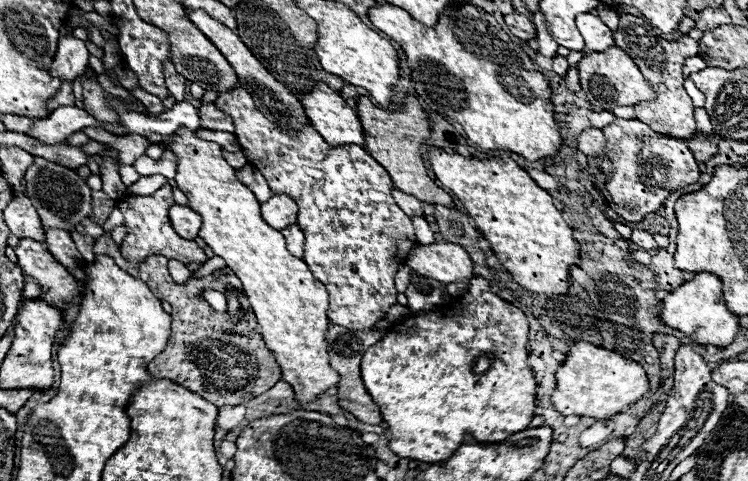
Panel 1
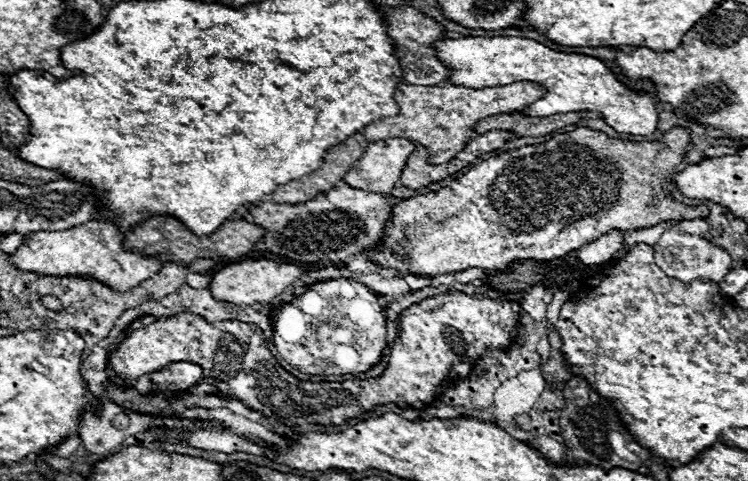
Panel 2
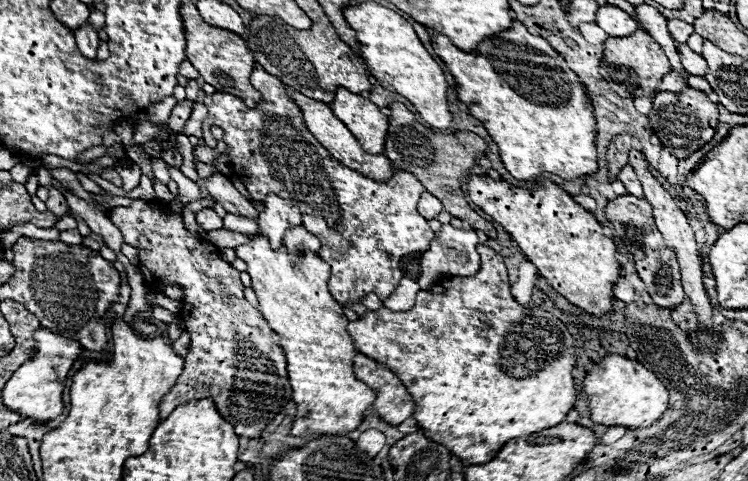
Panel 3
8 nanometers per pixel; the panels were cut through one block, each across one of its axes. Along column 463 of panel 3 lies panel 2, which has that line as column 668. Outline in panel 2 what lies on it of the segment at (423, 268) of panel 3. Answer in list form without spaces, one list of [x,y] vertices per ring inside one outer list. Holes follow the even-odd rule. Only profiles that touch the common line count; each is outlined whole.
[[[668,228],[660,236],[658,244],[654,244],[654,260],[670,278],[686,284],[690,284],[692,280],[714,280],[718,284],[732,268],[732,256],[724,248],[708,242],[702,236],[694,236],[678,228]]]

